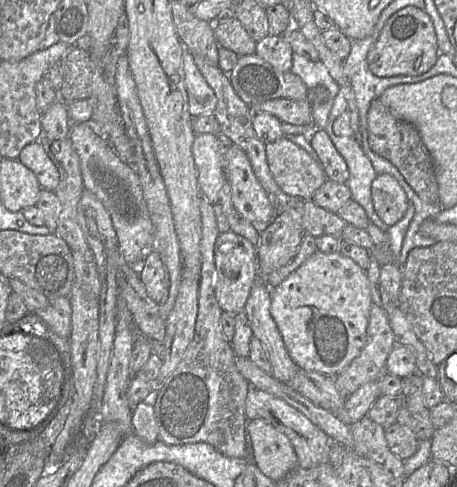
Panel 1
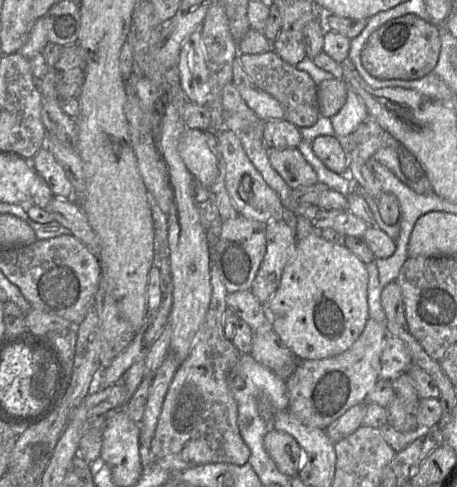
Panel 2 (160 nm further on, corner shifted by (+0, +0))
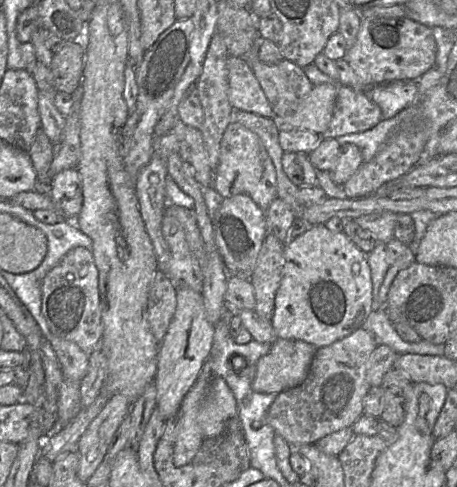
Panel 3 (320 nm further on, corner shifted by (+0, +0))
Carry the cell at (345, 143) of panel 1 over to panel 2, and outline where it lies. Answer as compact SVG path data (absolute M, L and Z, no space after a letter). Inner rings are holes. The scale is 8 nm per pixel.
M348 87L347 100L342 109L331 117L335 136L344 142L346 153L346 140L369 116L366 104L352 87Z

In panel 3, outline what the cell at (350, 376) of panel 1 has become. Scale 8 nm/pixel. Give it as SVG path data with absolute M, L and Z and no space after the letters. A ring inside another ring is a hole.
M359 327L350 335L318 348L306 379L276 396L268 409L266 423L293 448L315 444L333 432L352 427L364 414L363 399L371 387L367 381L367 363L377 346L374 336Z

